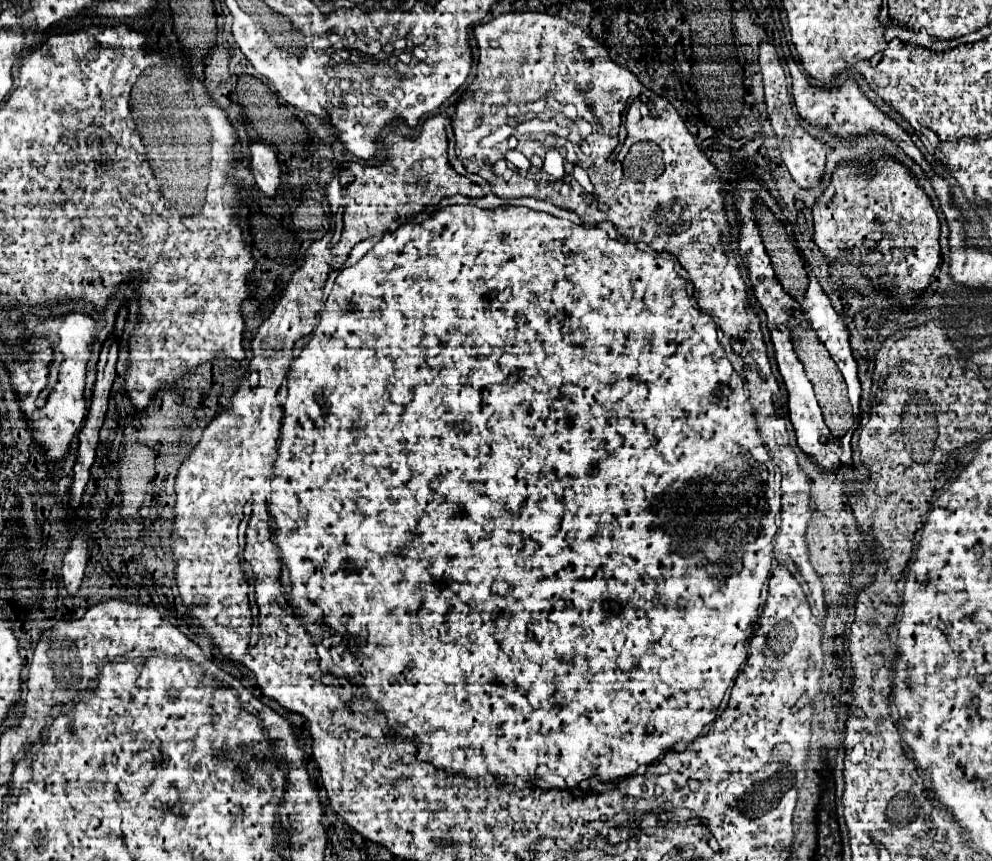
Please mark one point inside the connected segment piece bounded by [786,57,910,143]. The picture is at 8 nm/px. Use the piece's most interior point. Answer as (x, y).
(845, 110)

